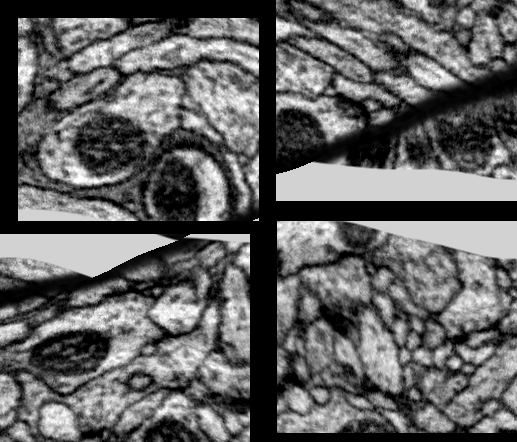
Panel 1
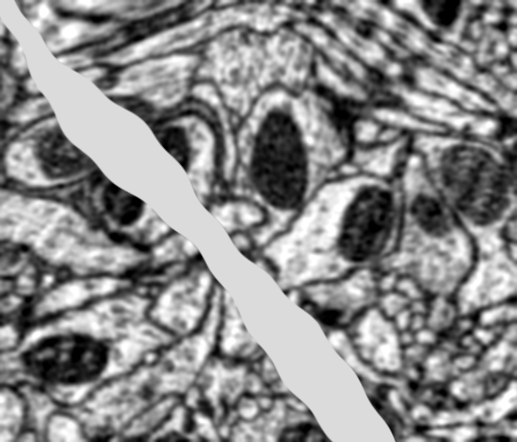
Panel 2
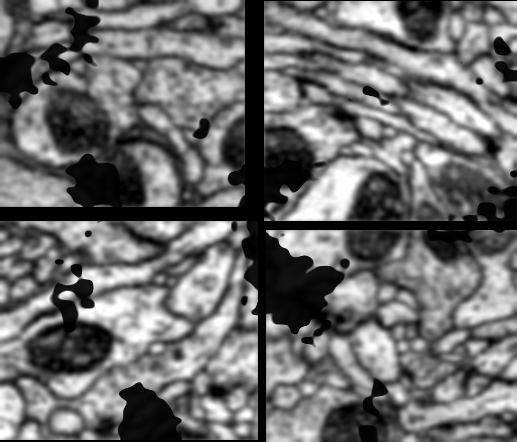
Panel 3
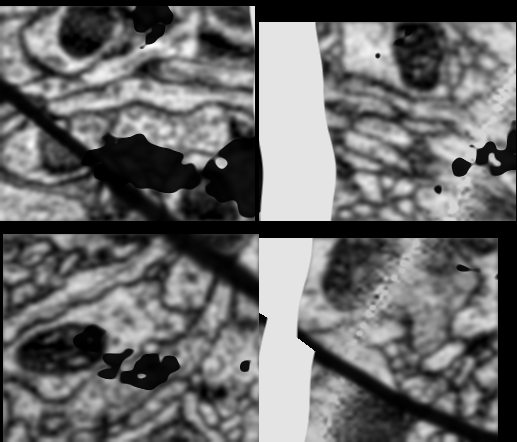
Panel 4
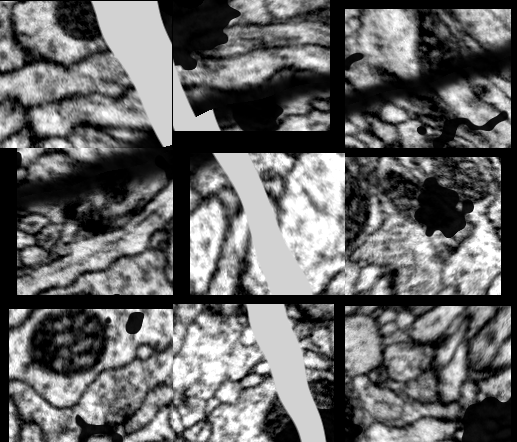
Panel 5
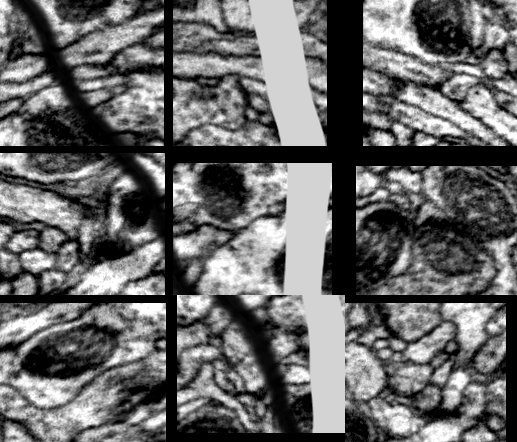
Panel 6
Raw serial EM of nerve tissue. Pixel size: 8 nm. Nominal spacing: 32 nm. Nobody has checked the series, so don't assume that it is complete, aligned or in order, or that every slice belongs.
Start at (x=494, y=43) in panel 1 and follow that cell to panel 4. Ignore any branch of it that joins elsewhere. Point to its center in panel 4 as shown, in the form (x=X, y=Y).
(x=475, y=79)

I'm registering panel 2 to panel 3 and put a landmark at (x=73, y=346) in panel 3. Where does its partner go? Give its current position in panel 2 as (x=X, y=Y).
(x=69, y=358)

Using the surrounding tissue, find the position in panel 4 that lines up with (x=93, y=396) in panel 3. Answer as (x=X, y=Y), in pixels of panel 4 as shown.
(x=84, y=397)

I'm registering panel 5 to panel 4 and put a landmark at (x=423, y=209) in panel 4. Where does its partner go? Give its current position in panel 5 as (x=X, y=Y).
(x=404, y=139)

